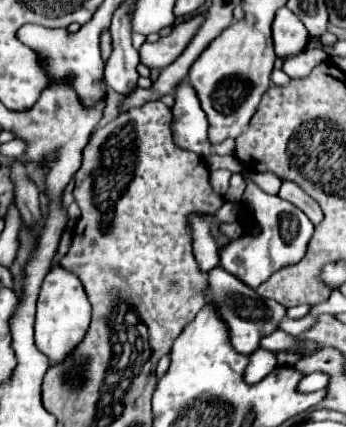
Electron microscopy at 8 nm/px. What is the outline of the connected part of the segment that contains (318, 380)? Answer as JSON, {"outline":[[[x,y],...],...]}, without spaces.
{"outline":[[[311,373],[311,375],[307,375],[299,385],[299,389],[301,391],[319,391],[319,389],[325,389],[327,387],[327,383],[329,383],[329,377],[325,375],[325,373]]]}

